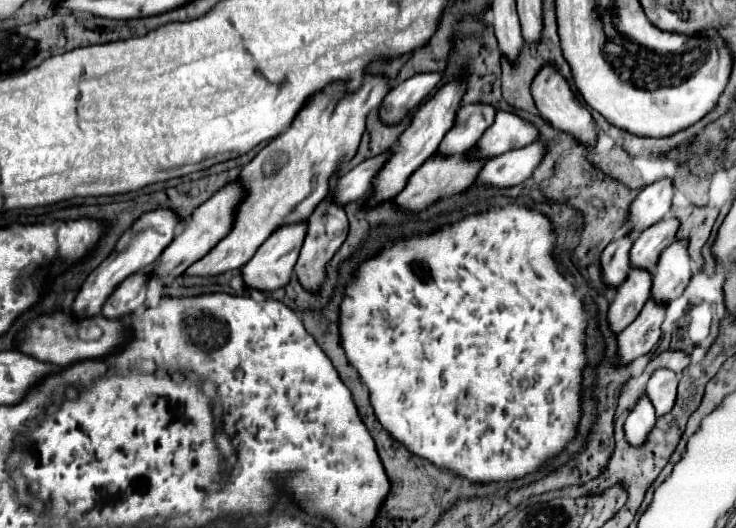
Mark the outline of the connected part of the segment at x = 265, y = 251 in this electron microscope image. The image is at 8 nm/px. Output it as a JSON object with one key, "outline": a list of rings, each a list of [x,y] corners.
{"outline":[[[302,219],[298,223],[290,223],[290,225],[282,225],[278,227],[256,251],[256,255],[242,267],[242,277],[244,283],[252,289],[262,289],[262,291],[274,291],[284,287],[294,271],[294,265],[298,261],[300,249],[302,249],[302,241],[306,237],[308,231],[308,223]]]}

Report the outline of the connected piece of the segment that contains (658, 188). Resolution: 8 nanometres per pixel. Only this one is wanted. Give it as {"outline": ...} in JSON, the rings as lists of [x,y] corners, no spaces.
{"outline":[[[668,177],[644,187],[640,191],[640,195],[636,197],[636,201],[632,203],[630,221],[626,225],[628,231],[634,227],[644,231],[650,225],[654,225],[656,221],[662,221],[670,213],[672,195],[674,195],[674,181]]]}

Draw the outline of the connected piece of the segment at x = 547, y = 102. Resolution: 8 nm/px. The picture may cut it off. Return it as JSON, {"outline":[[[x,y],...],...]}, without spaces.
{"outline":[[[548,61],[548,65],[542,65],[540,71],[536,73],[534,81],[532,81],[532,97],[534,97],[534,103],[540,111],[542,117],[546,117],[556,129],[564,131],[564,133],[570,133],[574,135],[582,145],[588,145],[588,147],[594,147],[596,145],[596,139],[598,139],[598,129],[590,117],[590,111],[574,97],[568,81],[558,73],[556,65]]]}

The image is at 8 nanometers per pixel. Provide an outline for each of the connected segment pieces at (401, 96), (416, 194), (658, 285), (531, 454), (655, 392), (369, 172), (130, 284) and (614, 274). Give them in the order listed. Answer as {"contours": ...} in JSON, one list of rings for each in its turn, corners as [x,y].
{"contours":[[[[422,73],[392,87],[380,105],[380,121],[384,121],[384,125],[398,125],[410,109],[414,109],[426,95],[434,91],[438,81],[438,73]]],[[[476,147],[464,151],[464,153],[456,153],[456,155],[444,155],[440,151],[436,151],[432,157],[428,157],[408,179],[406,187],[402,189],[402,193],[396,197],[396,203],[400,207],[406,207],[406,209],[414,209],[414,211],[420,211],[420,209],[426,209],[432,201],[440,199],[440,197],[450,197],[466,187],[470,187],[478,173],[482,171],[482,167],[486,165],[486,157],[480,155],[480,151]]],[[[678,239],[668,245],[662,251],[652,275],[652,297],[668,303],[678,299],[692,279],[688,239]]],[[[517,204],[498,205],[492,207],[490,211],[478,215],[466,215],[456,223],[446,223],[436,229],[438,229],[436,231],[438,237],[432,237],[436,233],[428,231],[428,233],[416,233],[408,239],[400,239],[394,243],[390,241],[384,245],[384,249],[378,255],[360,263],[354,279],[346,285],[344,299],[340,303],[340,315],[338,315],[340,343],[342,349],[346,351],[348,361],[352,363],[354,369],[358,369],[358,375],[370,393],[370,405],[374,409],[376,419],[394,437],[394,441],[404,445],[412,455],[418,455],[420,459],[432,463],[436,469],[446,469],[456,477],[480,485],[494,483],[494,481],[496,483],[518,481],[546,467],[560,453],[564,453],[564,449],[572,443],[572,439],[578,433],[580,419],[582,419],[582,397],[580,397],[582,381],[584,381],[582,367],[586,363],[586,327],[588,327],[586,309],[576,296],[570,279],[564,277],[553,260],[552,251],[557,234],[553,230],[552,222],[538,209]]],[[[658,369],[652,373],[646,387],[646,395],[656,409],[656,417],[662,417],[672,411],[676,401],[676,385],[678,385],[676,373],[668,369]]],[[[380,153],[376,157],[362,161],[350,173],[342,175],[336,185],[334,201],[338,205],[346,205],[350,201],[356,201],[358,197],[364,197],[372,189],[372,183],[376,179],[376,175],[380,173],[380,169],[384,167],[386,159],[388,159],[388,153]]],[[[138,271],[130,277],[126,277],[104,303],[102,315],[108,319],[120,319],[128,313],[134,313],[138,307],[144,305],[146,289],[152,279],[156,279],[156,277],[150,273],[144,273],[144,271]]],[[[632,235],[614,239],[602,253],[602,277],[610,287],[618,287],[630,271],[630,249],[634,245]]]]}

